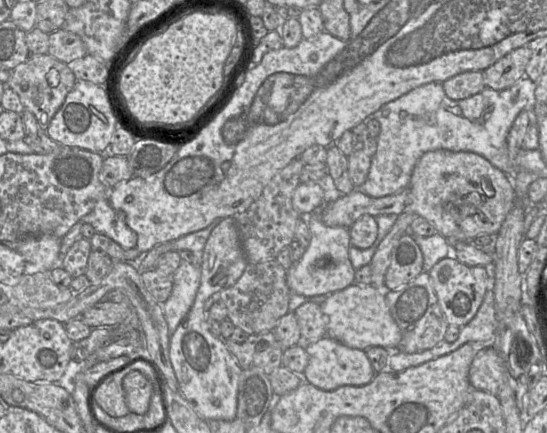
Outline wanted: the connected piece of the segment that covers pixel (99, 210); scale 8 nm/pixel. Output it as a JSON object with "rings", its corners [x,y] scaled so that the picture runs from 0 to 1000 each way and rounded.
{"rings":[[[183,462],[144,513],[168,520],[176,538],[199,547],[227,575],[250,570],[250,540],[232,520],[227,492],[208,483],[197,462]]]}

